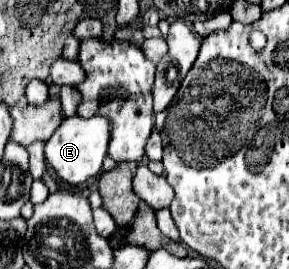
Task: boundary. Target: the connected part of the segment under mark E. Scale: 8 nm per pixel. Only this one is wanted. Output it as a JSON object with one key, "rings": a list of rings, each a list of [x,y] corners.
{"rings":[[[82,116],[64,118],[64,122],[46,142],[46,160],[64,182],[82,184],[88,178],[94,178],[100,174],[102,162],[108,154],[110,132],[112,132],[110,120],[106,118],[88,118],[88,120]]]}

